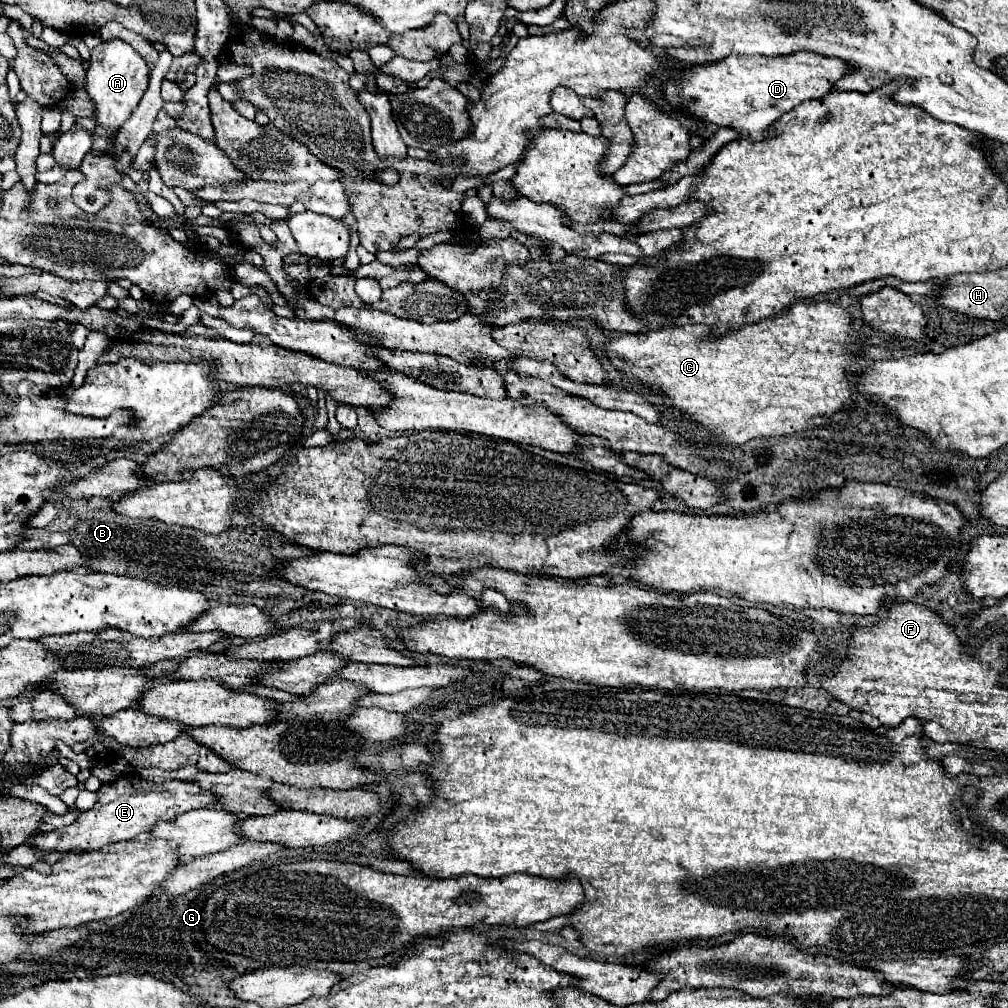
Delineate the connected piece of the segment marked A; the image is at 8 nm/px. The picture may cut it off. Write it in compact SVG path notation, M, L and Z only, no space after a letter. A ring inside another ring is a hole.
M120 39L100 43L90 53L92 53L92 57L90 57L88 73L86 73L86 77L88 77L86 91L90 93L90 97L96 105L96 129L94 129L92 149L102 149L106 145L112 145L112 143L108 143L108 135L116 133L126 123L126 119L130 117L130 113L142 99L142 95L148 87L148 79L150 79L150 67L148 67L148 63L144 63L144 59L140 55L134 53L134 49L128 43L124 43Z

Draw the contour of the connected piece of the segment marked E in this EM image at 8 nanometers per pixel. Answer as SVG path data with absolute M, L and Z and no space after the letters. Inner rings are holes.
M138 775L120 777L114 783L104 783L98 789L98 801L92 809L78 815L78 819L64 827L64 829L52 829L34 835L28 843L38 849L40 853L66 853L72 849L82 851L94 851L98 847L134 839L140 833L150 831L158 821L174 819L180 813L208 807L216 801L216 797L210 791L202 791L196 783L188 781L164 781L164 783L150 783L146 779L140 779Z

